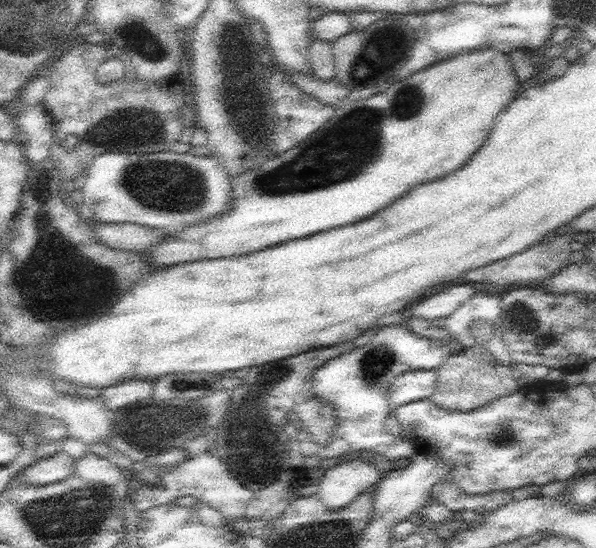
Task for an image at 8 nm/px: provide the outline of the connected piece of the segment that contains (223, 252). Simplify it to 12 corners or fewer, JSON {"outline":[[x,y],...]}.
{"outline":[[434,63],[231,177],[178,265],[361,222],[460,169],[522,90]]}

